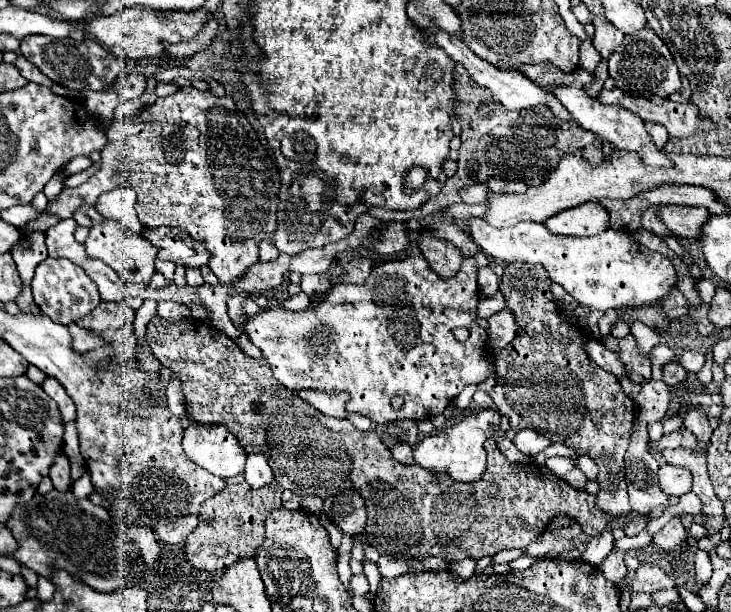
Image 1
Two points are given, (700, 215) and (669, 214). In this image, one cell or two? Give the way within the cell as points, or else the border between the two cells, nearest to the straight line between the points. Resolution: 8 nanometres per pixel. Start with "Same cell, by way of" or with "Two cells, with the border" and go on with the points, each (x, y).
Same cell, by way of (683, 222)

